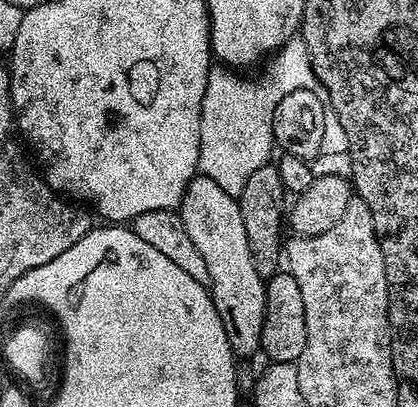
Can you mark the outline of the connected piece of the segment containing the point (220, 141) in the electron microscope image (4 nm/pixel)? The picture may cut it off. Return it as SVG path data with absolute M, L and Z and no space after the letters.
M300 36L283 43L263 69L258 78L240 78L240 73L221 64L214 65L203 92L197 169L236 199L240 199L249 177L270 165L274 157L273 117L279 100L296 90L321 90L321 81L315 76L311 56Z

